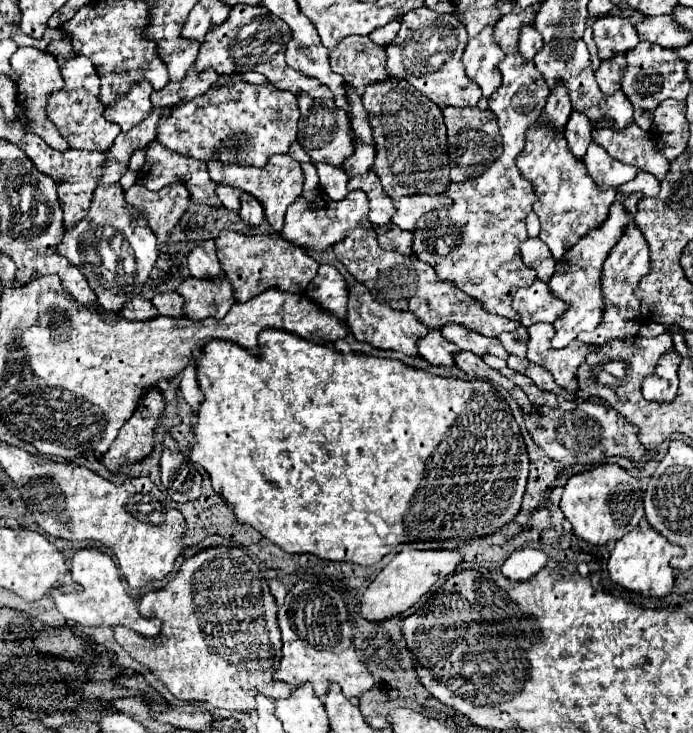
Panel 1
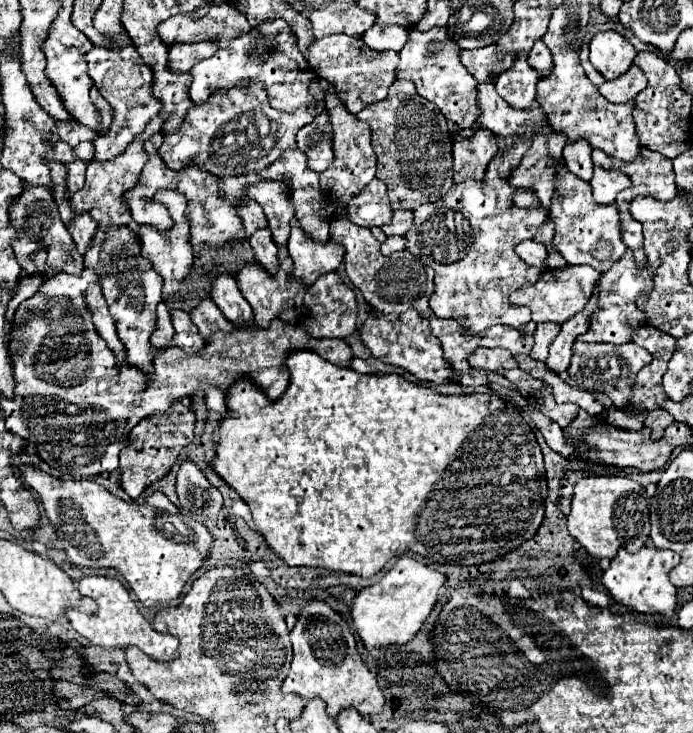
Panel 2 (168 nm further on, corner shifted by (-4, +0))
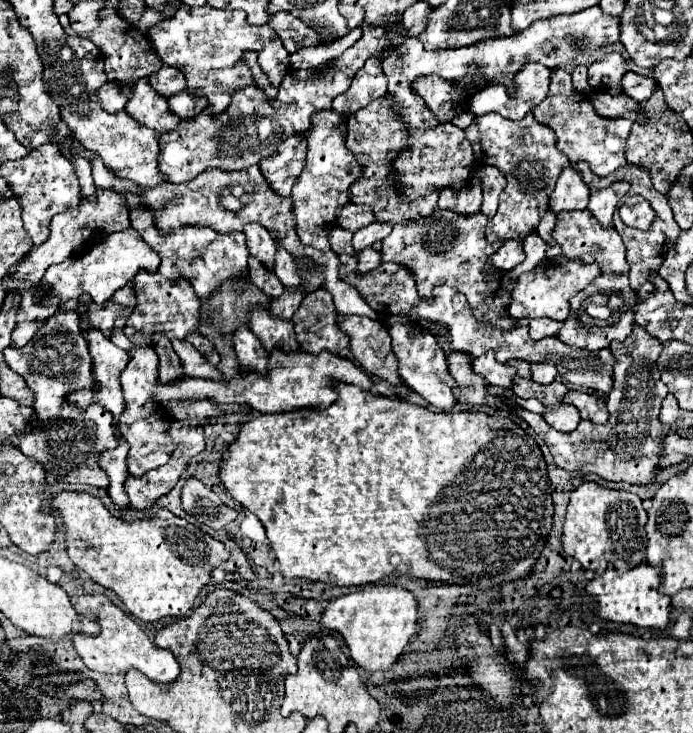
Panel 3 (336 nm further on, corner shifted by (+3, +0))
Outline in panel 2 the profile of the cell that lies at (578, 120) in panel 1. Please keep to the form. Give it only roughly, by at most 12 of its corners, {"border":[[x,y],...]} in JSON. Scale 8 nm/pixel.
{"border":[[566,143],[564,163],[582,181],[592,179],[592,149]]}

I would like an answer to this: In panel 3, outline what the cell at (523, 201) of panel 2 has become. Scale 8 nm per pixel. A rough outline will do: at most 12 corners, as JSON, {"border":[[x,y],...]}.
{"border":[[477,115],[477,165],[509,179],[487,241],[537,229],[569,159],[535,121]]}

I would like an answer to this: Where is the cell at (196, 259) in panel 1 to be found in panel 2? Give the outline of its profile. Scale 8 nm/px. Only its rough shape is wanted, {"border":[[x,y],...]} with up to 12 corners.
{"border":[[218,275],[212,301],[236,325],[254,325],[236,281]]}

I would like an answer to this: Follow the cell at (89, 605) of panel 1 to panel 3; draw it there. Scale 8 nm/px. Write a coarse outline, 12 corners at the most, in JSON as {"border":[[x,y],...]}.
{"border":[[81,595],[75,609],[99,635],[73,633],[89,669],[135,667],[157,683],[179,663],[105,595]]}

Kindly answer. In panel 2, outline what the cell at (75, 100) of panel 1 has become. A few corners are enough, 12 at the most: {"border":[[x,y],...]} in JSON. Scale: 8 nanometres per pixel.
{"border":[[90,141],[76,145],[78,159],[94,161],[94,145]]}

